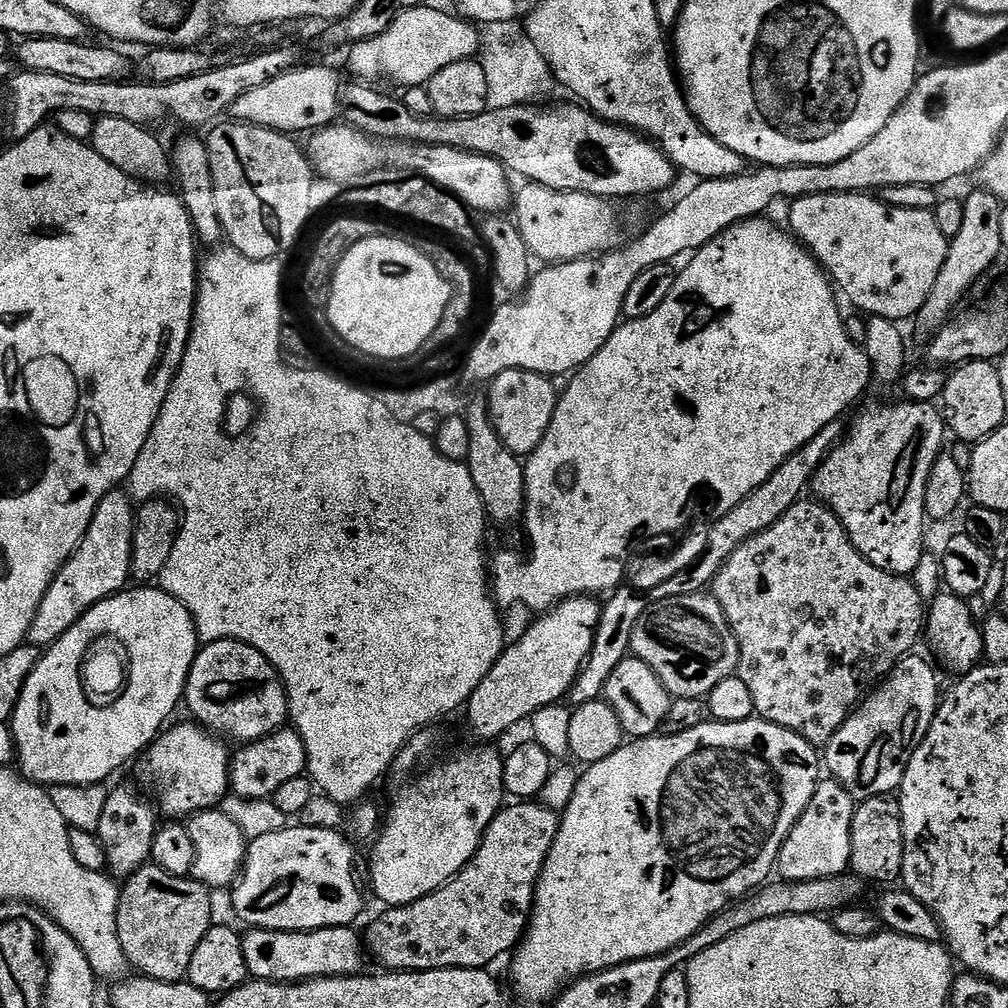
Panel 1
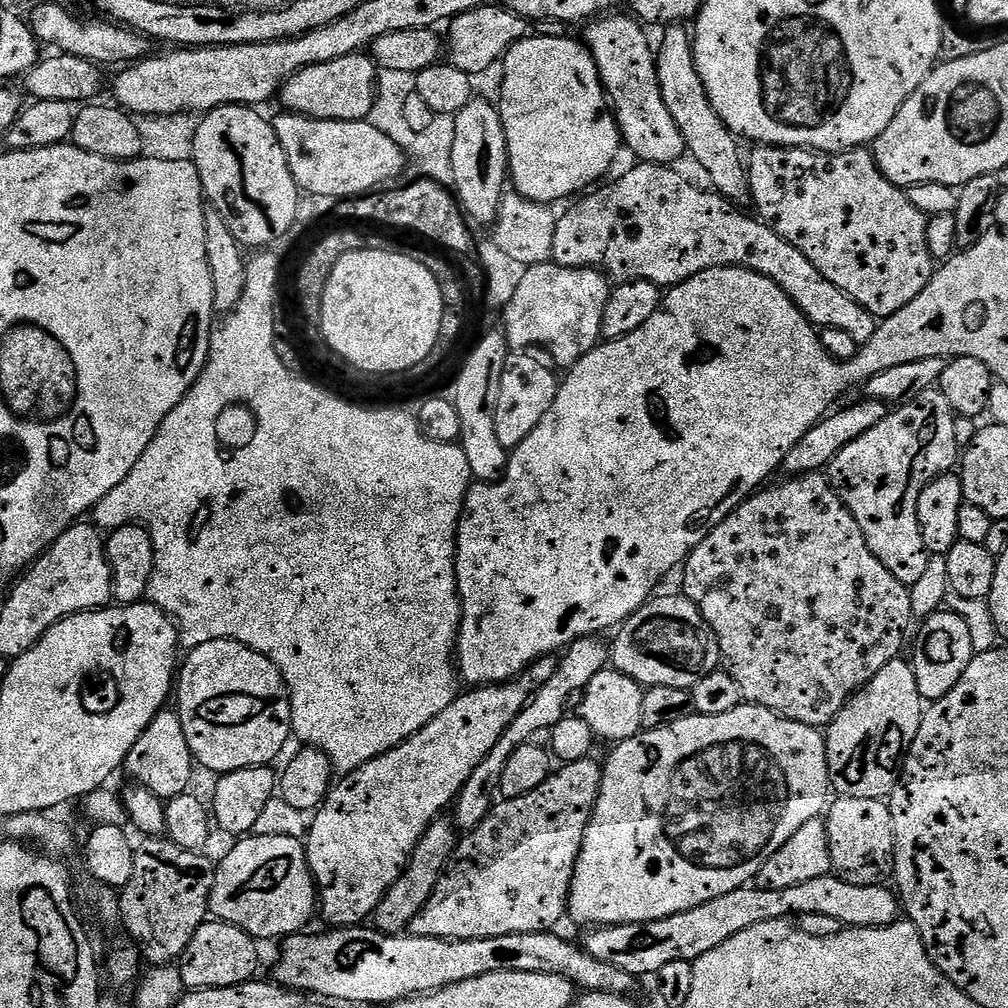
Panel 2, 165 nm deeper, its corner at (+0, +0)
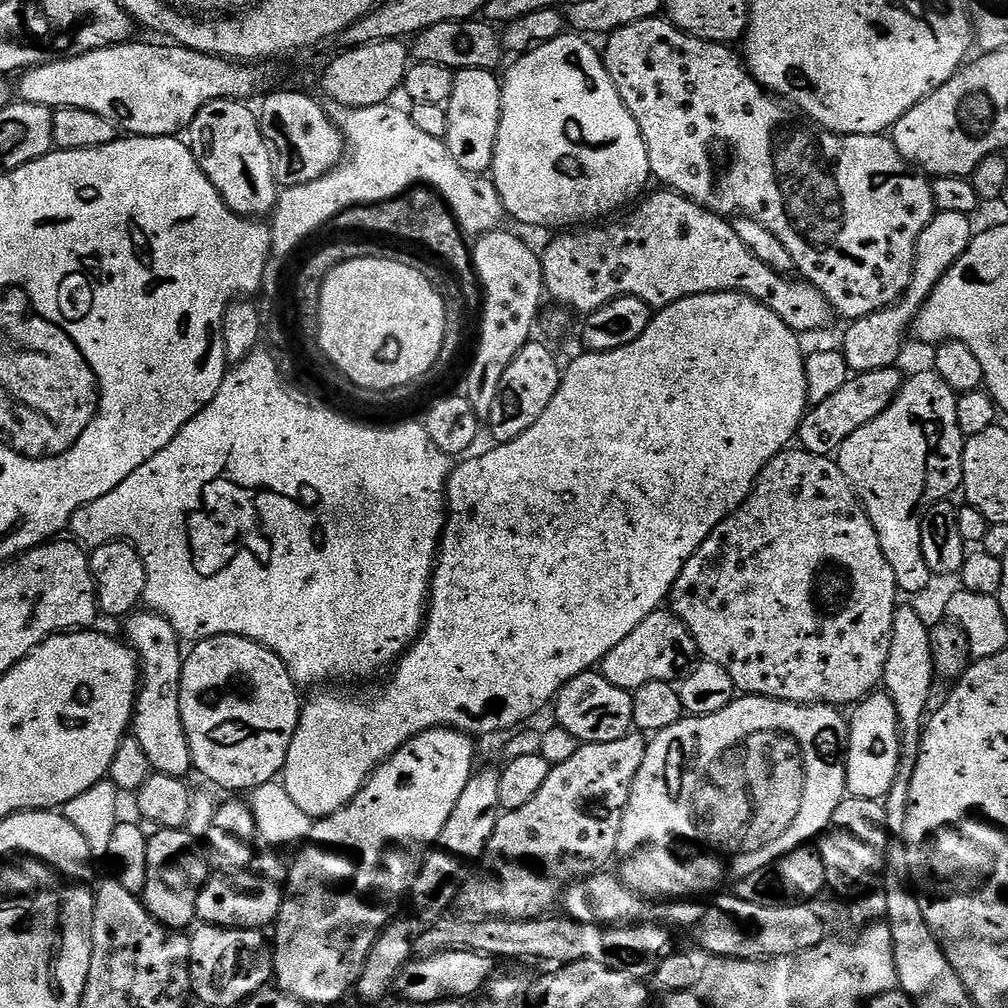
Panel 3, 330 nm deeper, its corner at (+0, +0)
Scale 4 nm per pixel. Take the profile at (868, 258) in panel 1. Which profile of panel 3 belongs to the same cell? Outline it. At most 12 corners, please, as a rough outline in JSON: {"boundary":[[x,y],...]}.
{"boundary":[[667,18],[604,65],[665,189],[751,216],[851,322],[937,210]]}

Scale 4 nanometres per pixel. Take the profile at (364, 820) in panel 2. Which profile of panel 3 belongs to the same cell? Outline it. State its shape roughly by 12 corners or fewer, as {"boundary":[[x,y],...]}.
{"boundary":[[431,728],[313,823],[275,987],[353,991],[477,767]]}

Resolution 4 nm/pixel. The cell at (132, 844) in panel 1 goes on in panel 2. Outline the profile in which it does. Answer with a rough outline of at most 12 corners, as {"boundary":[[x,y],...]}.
{"boundary":[[176,710],[158,713],[126,761],[165,802],[191,789],[194,761]]}

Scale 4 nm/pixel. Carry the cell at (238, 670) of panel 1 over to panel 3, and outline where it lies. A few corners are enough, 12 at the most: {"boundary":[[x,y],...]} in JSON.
{"boundary":[[241,636],[187,653],[192,767],[228,794],[283,773],[302,699]]}

